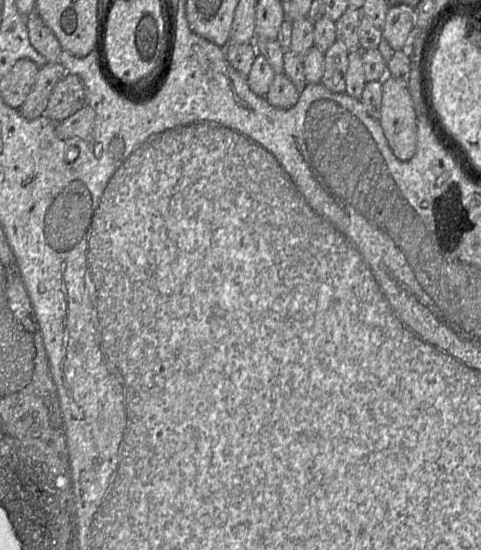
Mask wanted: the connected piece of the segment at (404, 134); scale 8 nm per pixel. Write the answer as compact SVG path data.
M392 76L383 78L379 122L395 156L401 161L410 160L417 150L417 112L408 84L401 83Z

